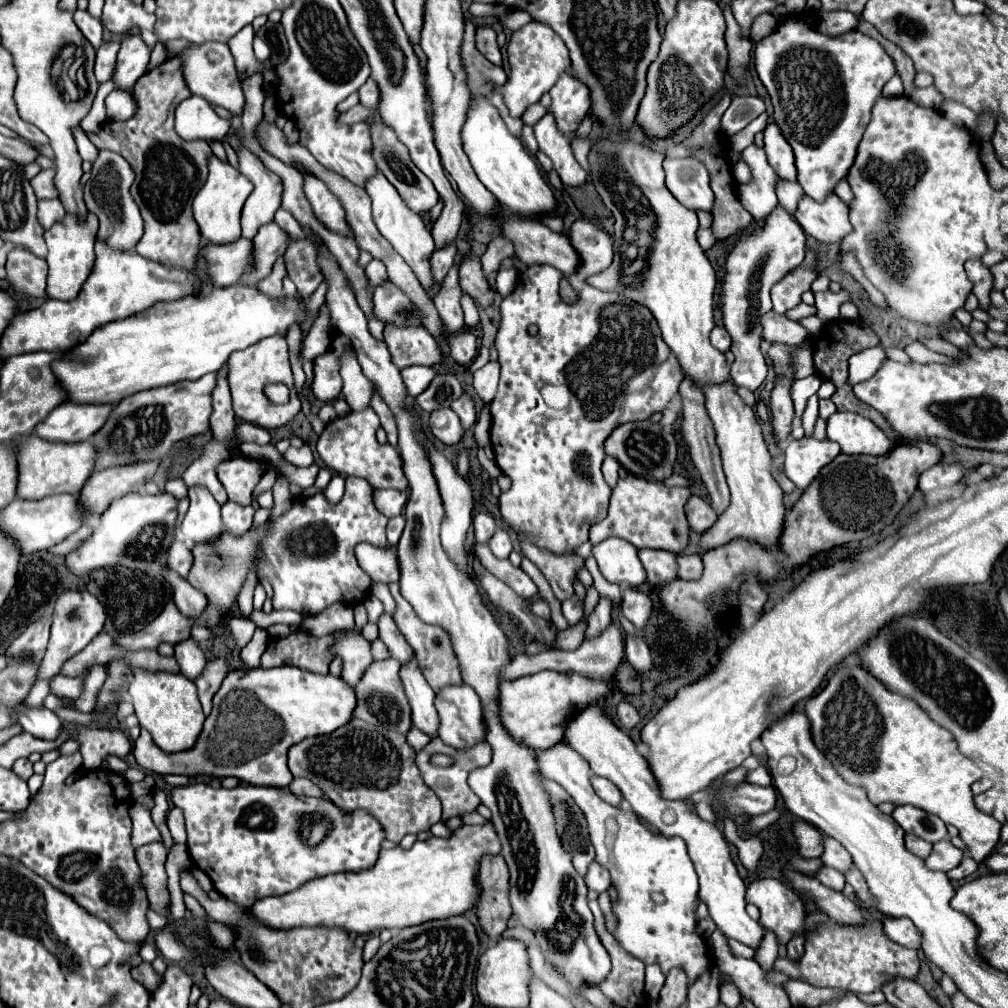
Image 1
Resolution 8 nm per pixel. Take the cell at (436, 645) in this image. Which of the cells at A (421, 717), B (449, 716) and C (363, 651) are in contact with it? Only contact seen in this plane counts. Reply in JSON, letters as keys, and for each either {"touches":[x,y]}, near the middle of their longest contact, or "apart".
{"A":{"touches":[424,676]},"B":{"touches":[448,687]},"C":"apart"}

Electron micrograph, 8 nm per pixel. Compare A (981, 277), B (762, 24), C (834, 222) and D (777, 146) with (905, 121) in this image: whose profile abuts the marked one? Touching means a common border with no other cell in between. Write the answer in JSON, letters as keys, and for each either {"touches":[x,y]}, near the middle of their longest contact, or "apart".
{"A":{"touches":[966,272]},"B":"apart","C":{"touches":[850,223]},"D":"apart"}

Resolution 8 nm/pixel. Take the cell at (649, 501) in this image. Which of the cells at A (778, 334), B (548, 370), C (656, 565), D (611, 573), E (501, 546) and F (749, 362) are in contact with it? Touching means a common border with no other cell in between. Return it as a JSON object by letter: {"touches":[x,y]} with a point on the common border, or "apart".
{"A":"apart","B":{"touches":[603,517]},"C":{"touches":[658,548]},"D":{"touches":[619,538]},"E":"apart","F":"apart"}

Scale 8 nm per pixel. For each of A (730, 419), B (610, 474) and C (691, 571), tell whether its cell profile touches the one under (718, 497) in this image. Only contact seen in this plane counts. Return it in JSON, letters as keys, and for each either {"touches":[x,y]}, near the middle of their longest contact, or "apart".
{"A":{"touches":[719,450]},"B":"apart","C":"apart"}

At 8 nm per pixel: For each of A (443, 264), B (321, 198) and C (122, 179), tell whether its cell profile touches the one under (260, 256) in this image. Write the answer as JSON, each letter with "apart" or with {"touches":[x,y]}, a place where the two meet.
{"A":"apart","B":"apart","C":"apart"}

